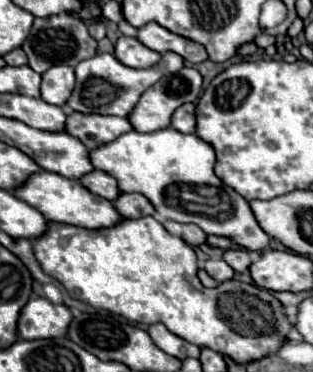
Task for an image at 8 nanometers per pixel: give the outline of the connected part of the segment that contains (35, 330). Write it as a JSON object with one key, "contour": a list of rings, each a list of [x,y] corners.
{"contour":[[[38,296],[30,298],[20,312],[18,338],[36,340],[64,336],[70,320],[72,314],[64,304],[52,304],[50,300]]]}

